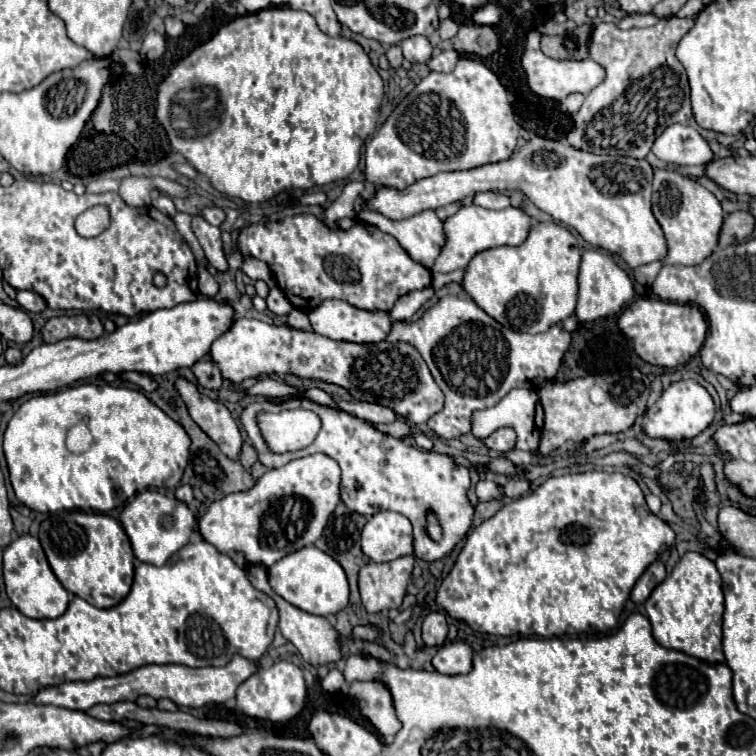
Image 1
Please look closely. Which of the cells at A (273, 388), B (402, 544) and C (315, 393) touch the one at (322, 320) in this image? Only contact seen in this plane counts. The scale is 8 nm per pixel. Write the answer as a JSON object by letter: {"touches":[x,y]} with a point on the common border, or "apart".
{"A":"apart","B":"apart","C":"apart"}

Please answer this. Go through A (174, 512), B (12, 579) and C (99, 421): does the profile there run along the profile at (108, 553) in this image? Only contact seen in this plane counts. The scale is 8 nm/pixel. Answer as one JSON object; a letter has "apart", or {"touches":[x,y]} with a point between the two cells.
{"A":{"touches":[128,538]},"B":{"touches":[51,567]},"C":{"touches":[79,510]}}

